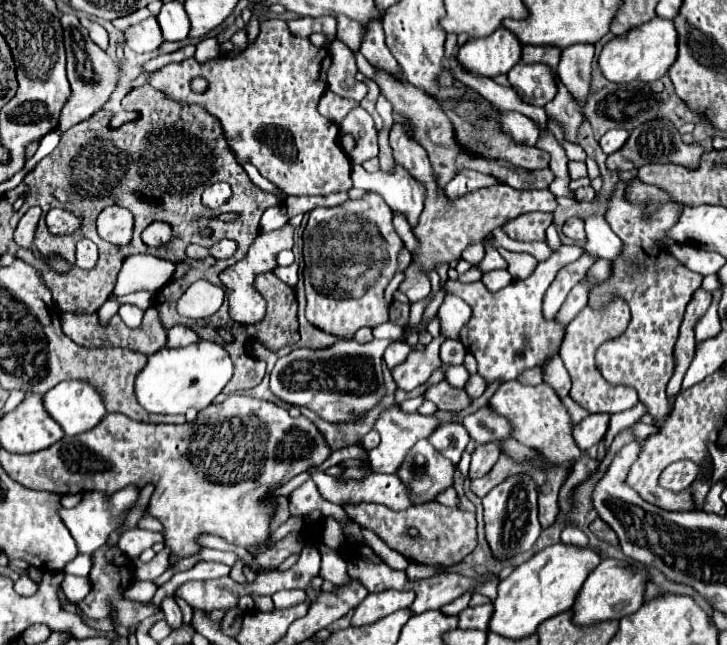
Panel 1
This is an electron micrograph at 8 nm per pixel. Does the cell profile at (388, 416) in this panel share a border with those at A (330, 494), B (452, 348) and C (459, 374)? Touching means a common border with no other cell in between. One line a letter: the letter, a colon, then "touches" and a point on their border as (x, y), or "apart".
A: touches (384, 473)
B: apart
C: apart

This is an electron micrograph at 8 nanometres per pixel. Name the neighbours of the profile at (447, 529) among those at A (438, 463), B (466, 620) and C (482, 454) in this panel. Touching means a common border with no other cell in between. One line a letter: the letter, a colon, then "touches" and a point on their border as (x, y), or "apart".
A: touches (424, 502)
B: apart
C: apart

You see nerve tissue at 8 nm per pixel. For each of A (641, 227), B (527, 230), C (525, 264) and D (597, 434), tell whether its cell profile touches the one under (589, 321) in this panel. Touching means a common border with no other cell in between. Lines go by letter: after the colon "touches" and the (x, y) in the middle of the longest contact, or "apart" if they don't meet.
A: touches (613, 338)
B: apart
C: apart
D: touches (601, 412)

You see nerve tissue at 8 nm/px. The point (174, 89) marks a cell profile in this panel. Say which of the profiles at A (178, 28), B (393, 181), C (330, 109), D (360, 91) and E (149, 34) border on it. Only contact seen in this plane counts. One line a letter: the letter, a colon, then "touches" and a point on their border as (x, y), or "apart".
A: apart
B: touches (350, 176)
C: touches (322, 113)
D: touches (326, 80)
E: apart

